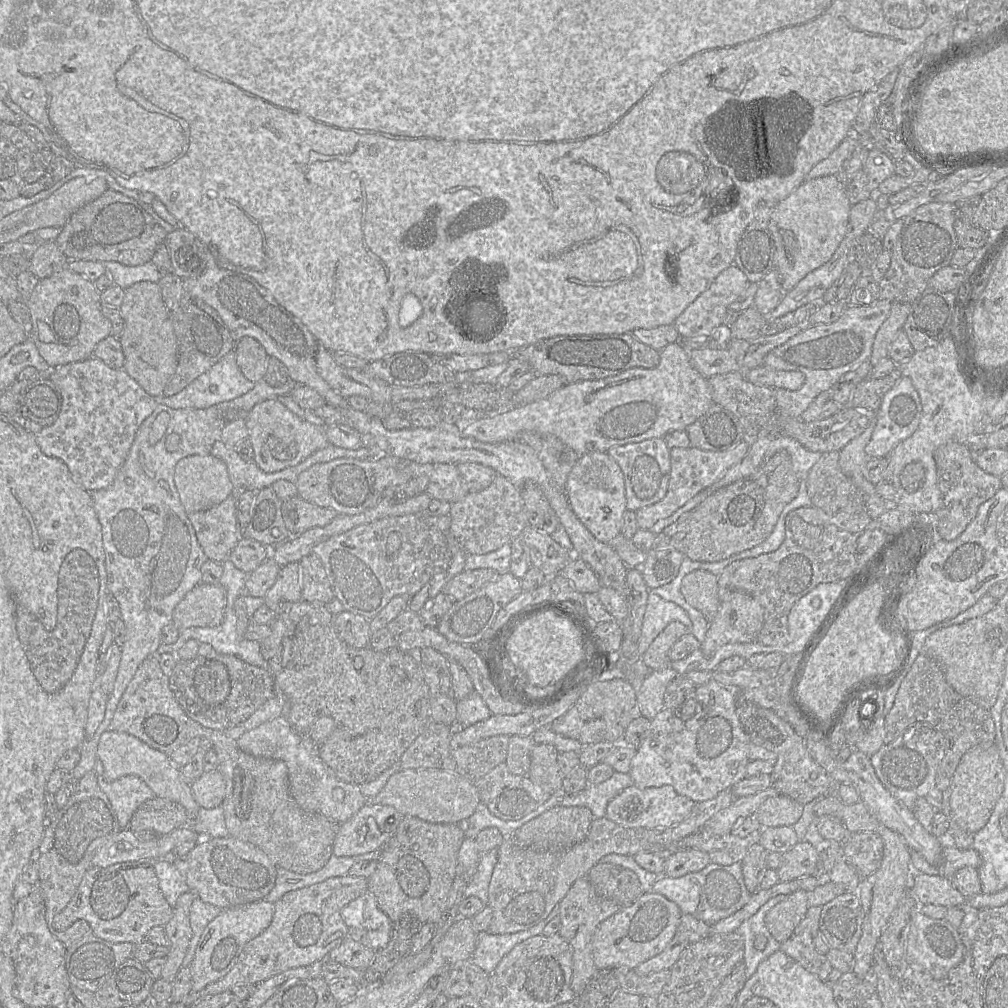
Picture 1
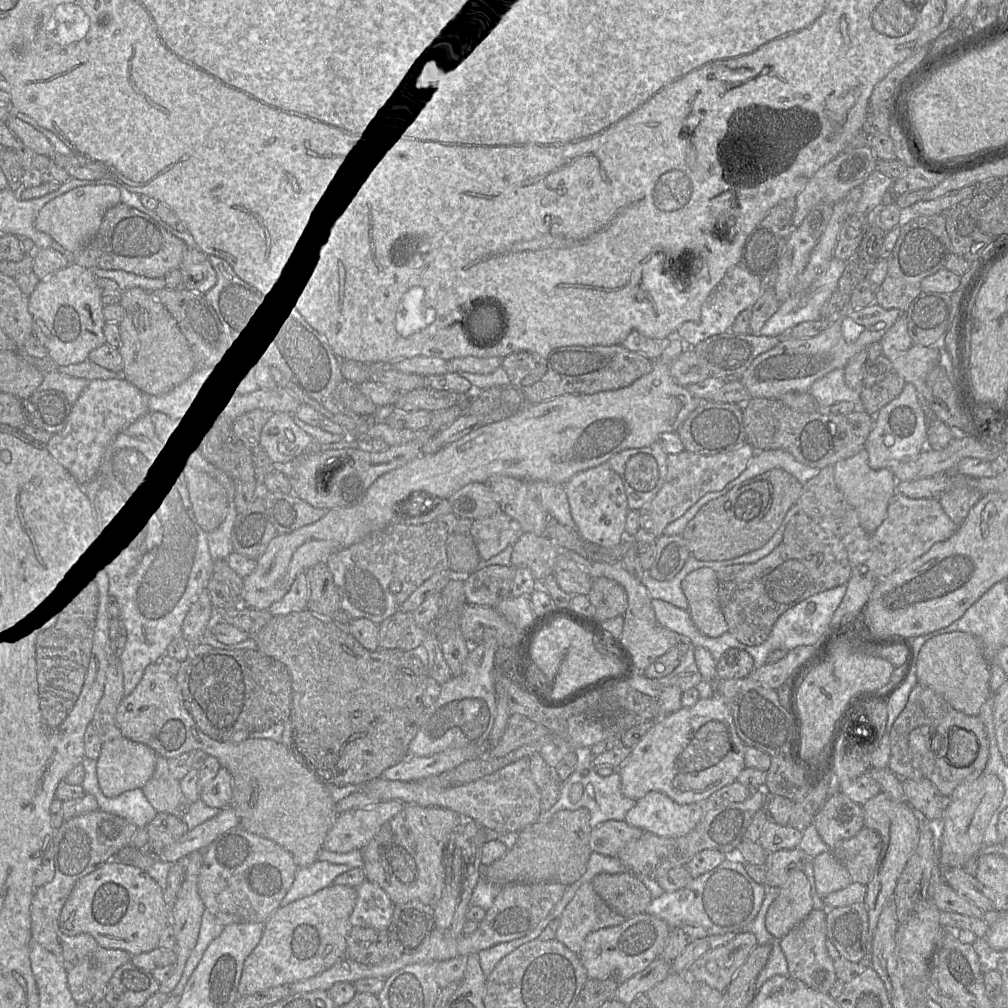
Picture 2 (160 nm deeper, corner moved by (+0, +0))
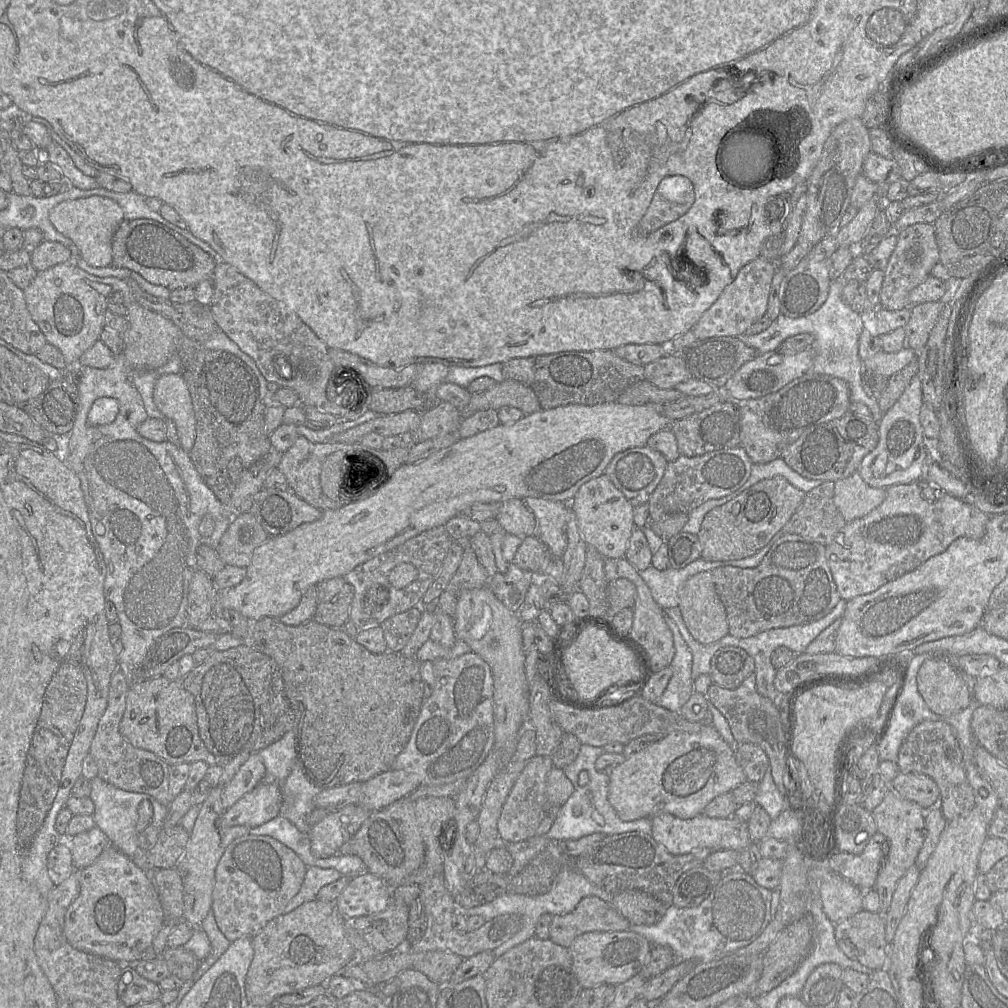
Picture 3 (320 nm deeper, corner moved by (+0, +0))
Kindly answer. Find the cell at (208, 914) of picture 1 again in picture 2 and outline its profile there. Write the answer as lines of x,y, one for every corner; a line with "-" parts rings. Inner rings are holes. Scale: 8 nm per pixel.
207,909
204,910
199,934
195,947
191,951
185,963
181,978
171,994
181,996
184,991
185,985
191,977
192,973
198,966
204,952
209,944
216,939
223,931
223,926
219,920
213,916

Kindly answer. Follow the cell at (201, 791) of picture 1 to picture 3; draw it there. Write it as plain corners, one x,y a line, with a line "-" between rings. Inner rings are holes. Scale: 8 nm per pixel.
251,754
241,765
231,781
224,787
222,805
225,809
233,806
242,796
266,781
266,767
258,754

